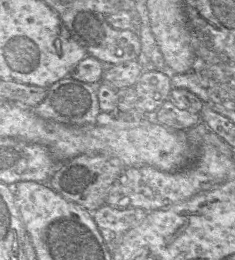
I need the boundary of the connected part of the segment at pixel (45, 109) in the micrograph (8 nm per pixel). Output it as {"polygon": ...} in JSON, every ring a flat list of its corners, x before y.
{"polygon":[[69,75,48,88,45,99,32,108,39,117,58,123,83,126,97,124,101,113,96,85]]}

